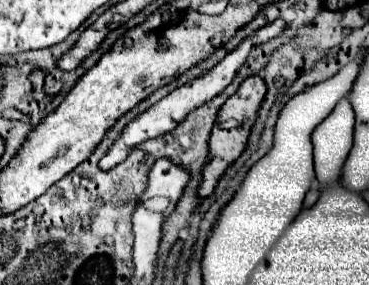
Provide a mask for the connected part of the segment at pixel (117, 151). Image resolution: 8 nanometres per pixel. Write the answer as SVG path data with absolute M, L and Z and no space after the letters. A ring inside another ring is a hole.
M275 19L273 23L267 23L267 25L263 25L263 27L259 27L255 33L251 33L249 37L245 37L241 43L239 43L239 47L237 49L233 49L231 53L227 53L213 69L209 69L209 71L205 71L201 77L197 77L195 81L191 81L191 83L187 83L187 85L181 85L181 87L177 87L175 91L171 91L169 95L165 95L159 103L155 103L153 107L149 107L147 111L143 111L143 113L139 113L129 125L125 125L123 127L123 131L121 131L121 135L115 139L115 143L107 149L107 153L103 155L103 159L99 161L99 167L101 169L111 169L111 167L115 167L119 161L123 161L125 157L127 157L127 153L129 153L129 149L131 147L135 147L135 145L139 145L139 143L143 143L145 139L153 139L153 137L159 137L159 135L163 135L163 133L169 133L169 131L173 131L175 129L175 125L179 123L179 121L183 121L183 117L191 111L191 109L195 109L195 105L199 105L199 103L205 103L205 101L209 101L209 99L213 99L217 93L221 93L229 83L231 83L231 79L233 79L233 75L235 75L235 71L243 65L243 61L247 59L247 55L249 55L249 49L251 47L255 47L255 45L259 45L259 43L265 43L265 41L269 41L271 37L275 37L281 29L285 29L285 21L283 19Z

